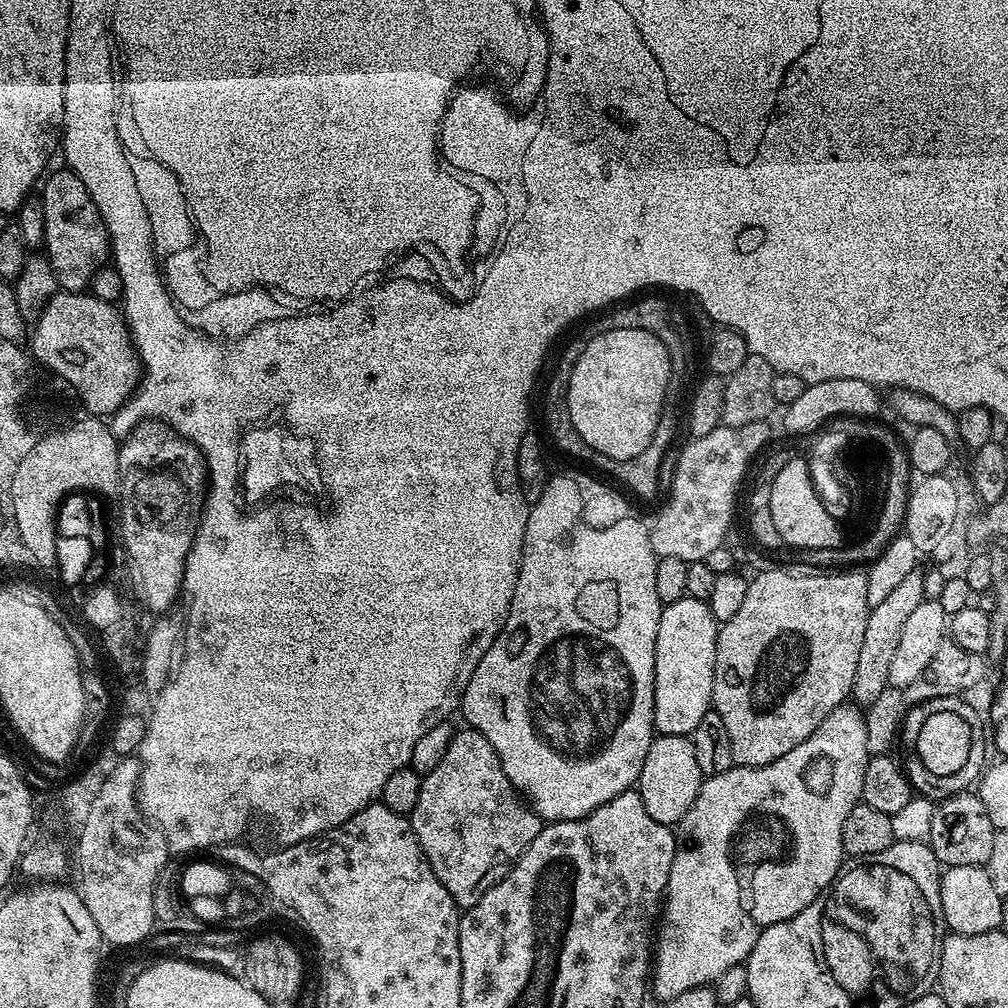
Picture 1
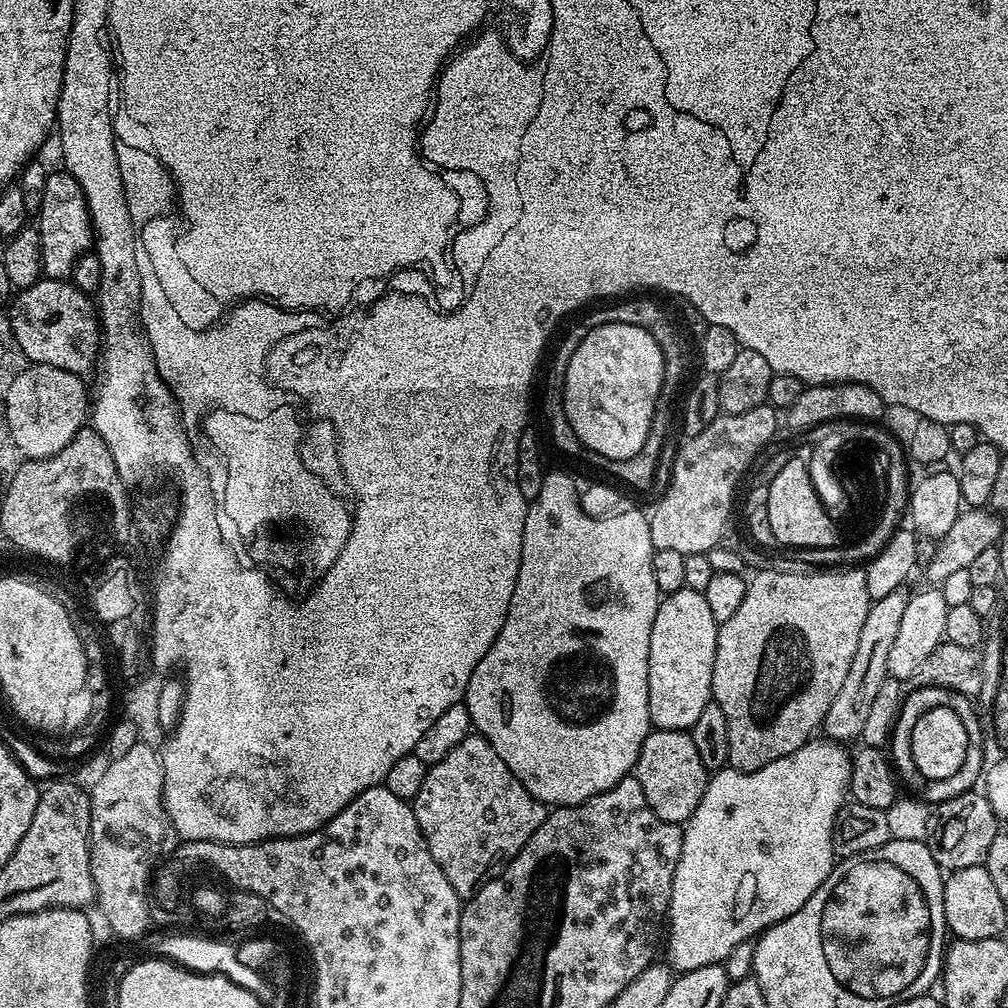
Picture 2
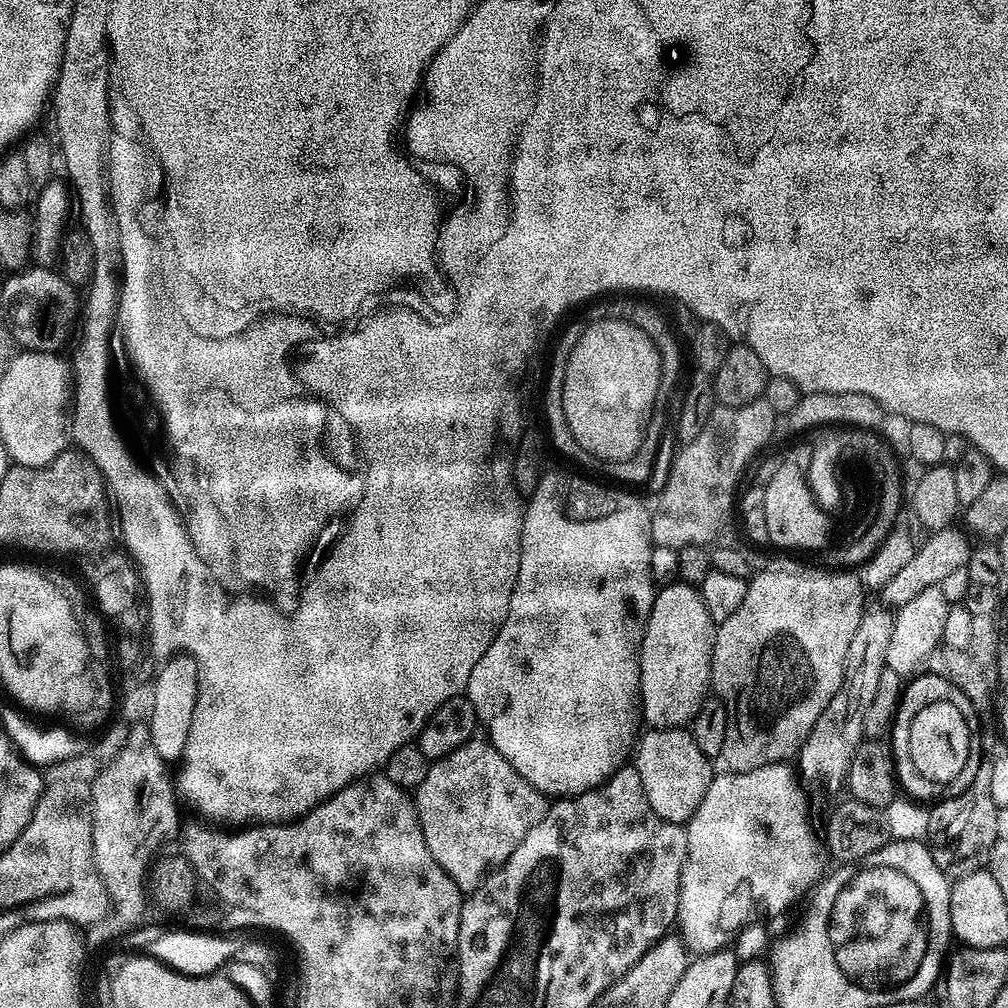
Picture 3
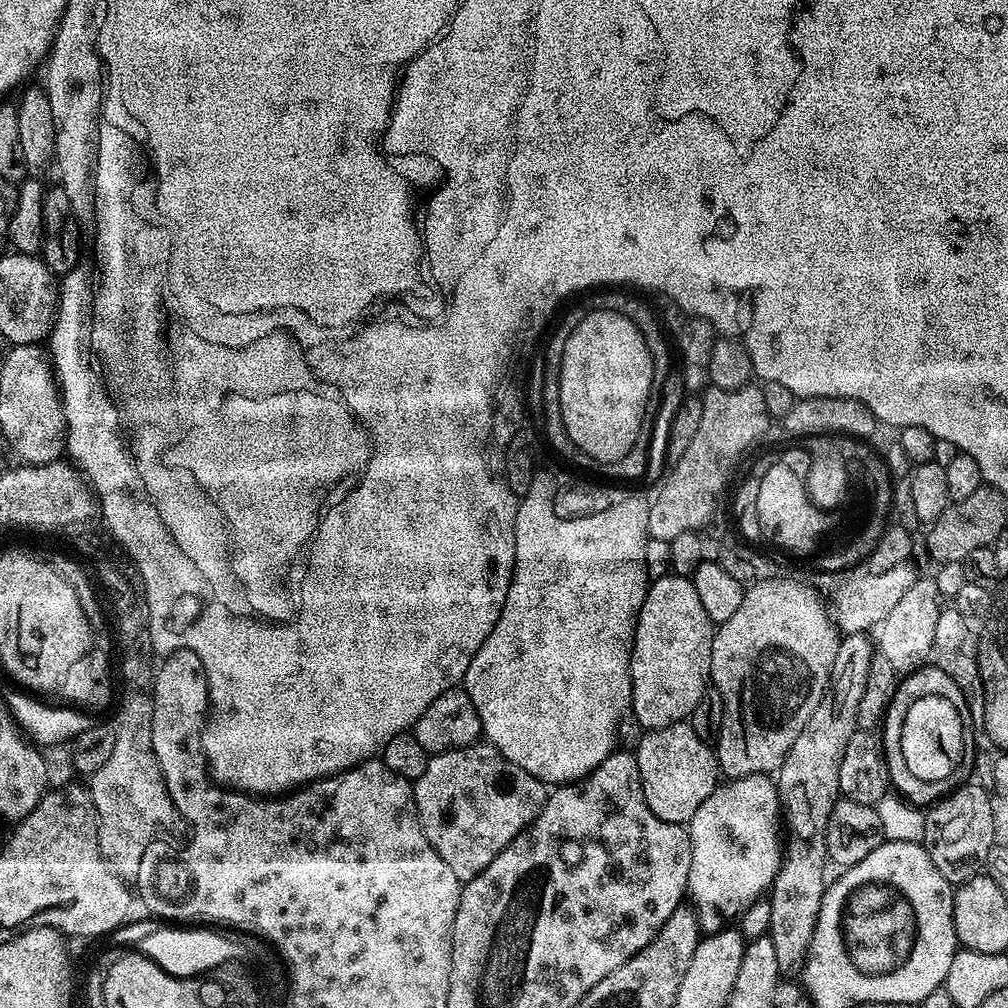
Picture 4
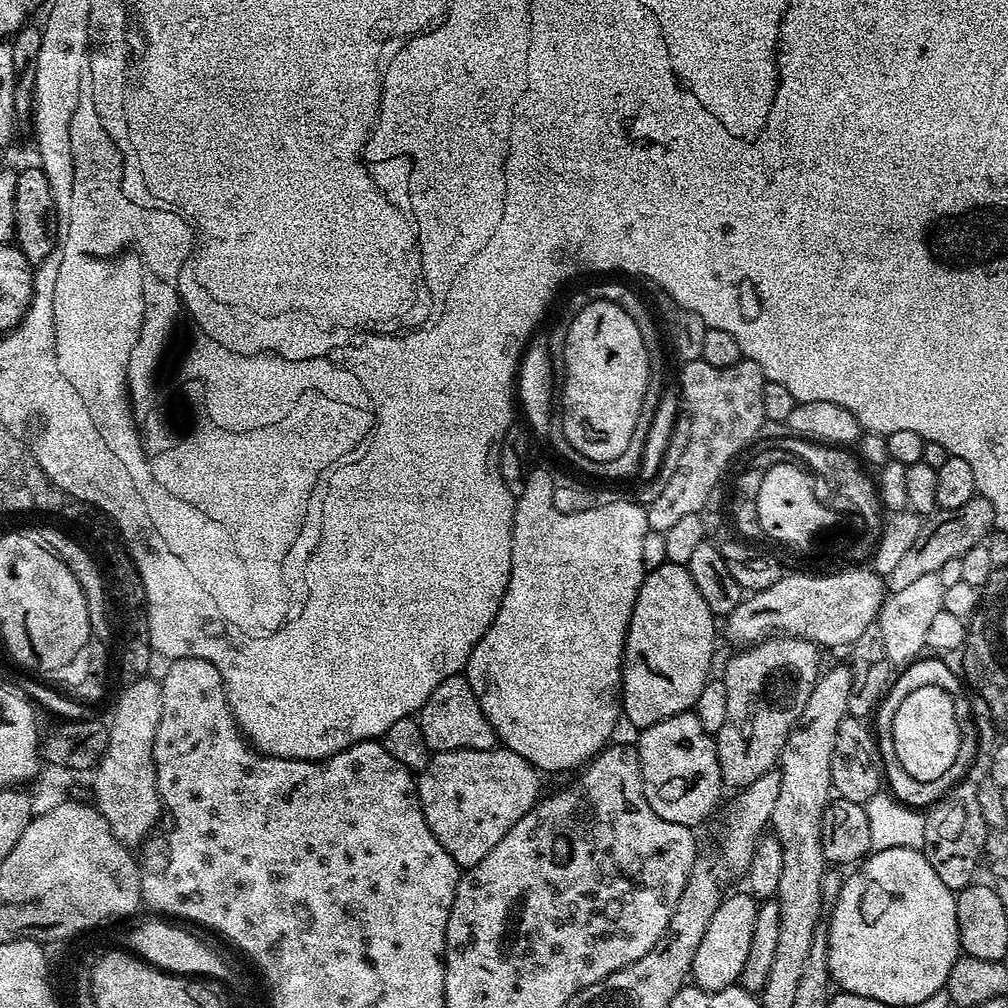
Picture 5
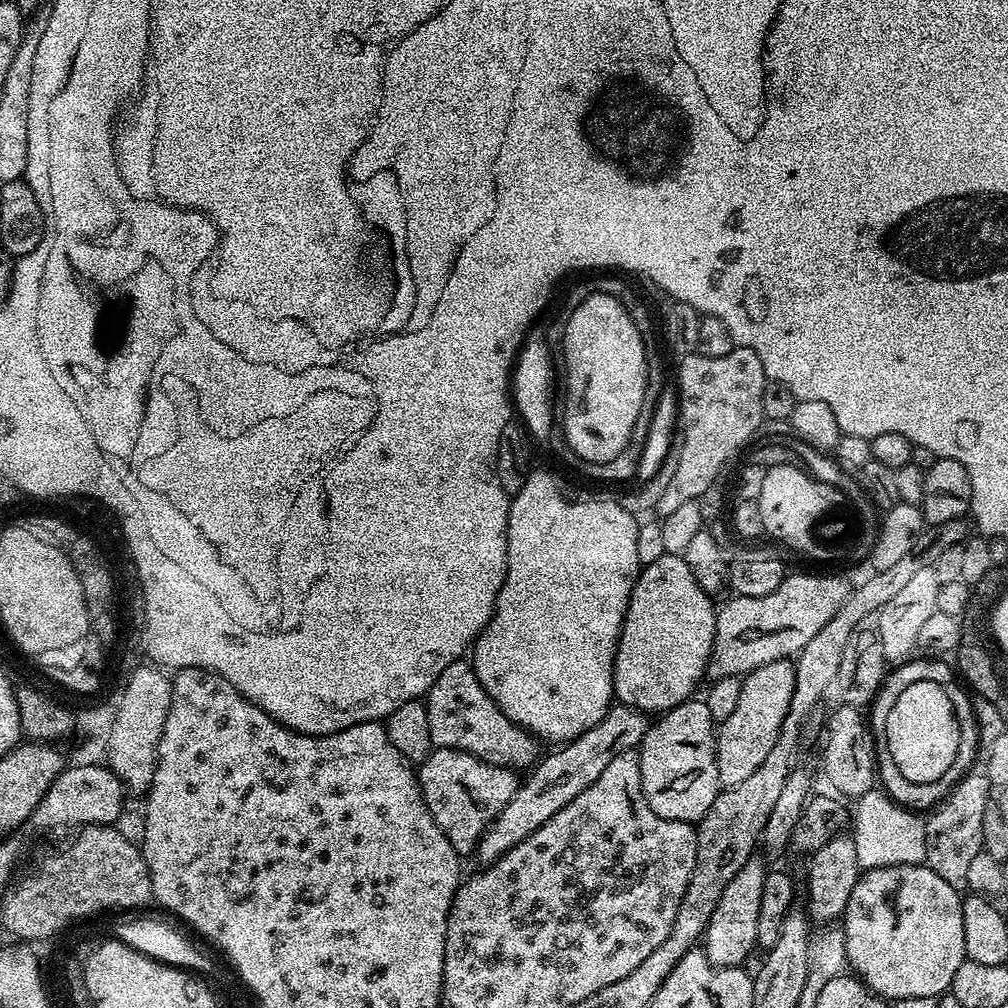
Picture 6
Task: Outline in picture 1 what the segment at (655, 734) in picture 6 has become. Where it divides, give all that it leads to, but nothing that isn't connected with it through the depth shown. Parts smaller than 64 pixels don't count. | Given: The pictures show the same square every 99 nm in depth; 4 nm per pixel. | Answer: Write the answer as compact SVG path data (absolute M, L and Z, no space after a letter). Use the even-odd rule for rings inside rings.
M657 735L650 750L646 750L646 762L642 762L640 771L638 791L642 798L642 806L646 806L654 822L662 822L669 826L679 825L690 806L694 806L705 779L689 737Z

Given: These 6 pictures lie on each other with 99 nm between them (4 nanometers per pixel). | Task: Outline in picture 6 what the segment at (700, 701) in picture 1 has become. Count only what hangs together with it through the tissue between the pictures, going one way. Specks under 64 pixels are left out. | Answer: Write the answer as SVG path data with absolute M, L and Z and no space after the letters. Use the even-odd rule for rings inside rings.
M665 554L658 562L643 565L624 615L624 628L620 631L620 644L616 648L616 664L612 667L612 690L621 704L645 714L663 714L682 702L693 699L700 679L705 679L708 659L712 656L712 643L716 629L717 609L712 608L713 597L698 586L690 566L683 556Z

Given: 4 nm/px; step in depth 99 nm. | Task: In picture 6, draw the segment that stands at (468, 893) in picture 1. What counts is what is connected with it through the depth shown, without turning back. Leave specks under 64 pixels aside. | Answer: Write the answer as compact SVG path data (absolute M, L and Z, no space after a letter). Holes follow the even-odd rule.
M453 748L432 751L419 765L418 775L424 801L438 830L446 834L446 842L454 846L461 858L471 857L475 853L480 839L492 827L496 815L506 810L518 787L518 776L513 769L487 764Z

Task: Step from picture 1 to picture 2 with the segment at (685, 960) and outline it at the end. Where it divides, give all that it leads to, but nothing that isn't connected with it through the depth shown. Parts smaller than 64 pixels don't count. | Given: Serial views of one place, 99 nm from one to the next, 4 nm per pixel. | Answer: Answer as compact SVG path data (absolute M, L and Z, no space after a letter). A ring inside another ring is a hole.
M813 738L808 743L803 744L798 750L794 750L794 754L786 754L786 758L778 758L778 762L770 762L766 766L762 766L753 772L738 772L735 768L728 766L723 770L717 771L711 777L706 786L706 790L702 794L702 802L698 802L698 806L694 810L694 814L683 825L684 841L682 842L682 854L678 858L678 866L674 870L674 882L672 883L672 901L668 907L668 920L670 923L666 928L666 944L668 940L668 957L667 963L671 965L677 973L683 974L692 970L710 966L711 964L718 964L728 959L728 956L743 940L752 940L759 937L766 929L771 928L772 925L782 922L786 918L790 918L790 914L794 914L798 910L802 910L802 906L806 906L806 902L818 890L818 886L822 886L822 882L826 882L826 878L831 874L834 867L834 853L832 851L832 839L834 838L834 826L836 825L836 816L840 813L841 808L846 803L846 797L850 792L850 785L852 783L852 756L847 752L843 743L827 738Z

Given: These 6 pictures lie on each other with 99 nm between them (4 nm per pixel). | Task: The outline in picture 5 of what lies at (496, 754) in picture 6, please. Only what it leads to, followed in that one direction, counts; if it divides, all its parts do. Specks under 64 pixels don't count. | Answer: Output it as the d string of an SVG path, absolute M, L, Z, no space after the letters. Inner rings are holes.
M467 675L451 676L441 682L426 698L421 706L418 719L422 738L426 738L426 746L433 753L450 750L490 750L497 747L496 732L486 722L486 714L482 714L482 706L478 706L478 698L470 686Z

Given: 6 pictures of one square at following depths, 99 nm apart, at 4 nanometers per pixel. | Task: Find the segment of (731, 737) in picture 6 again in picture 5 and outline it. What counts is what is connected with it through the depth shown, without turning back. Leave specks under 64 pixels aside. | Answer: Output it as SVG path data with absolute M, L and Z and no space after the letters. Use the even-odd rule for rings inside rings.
M779 635L737 651L737 656L729 658L722 673L726 686L726 722L722 722L722 730L714 736L720 778L727 787L729 784L732 790L745 788L750 786L750 782L754 782L754 778L762 778L762 774L777 767L780 752L786 746L788 736L794 730L802 710L806 710L810 690L814 690L816 681L822 675L820 652L821 649L808 640Z

